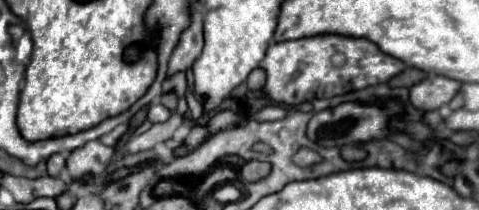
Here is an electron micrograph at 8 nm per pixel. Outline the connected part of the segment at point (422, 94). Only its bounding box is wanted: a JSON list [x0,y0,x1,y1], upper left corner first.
[411,75,461,111]

